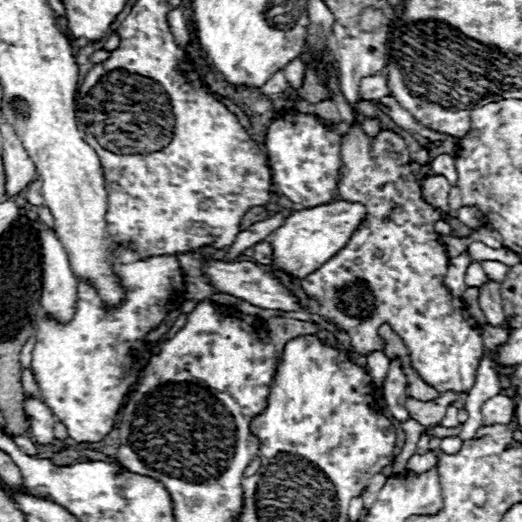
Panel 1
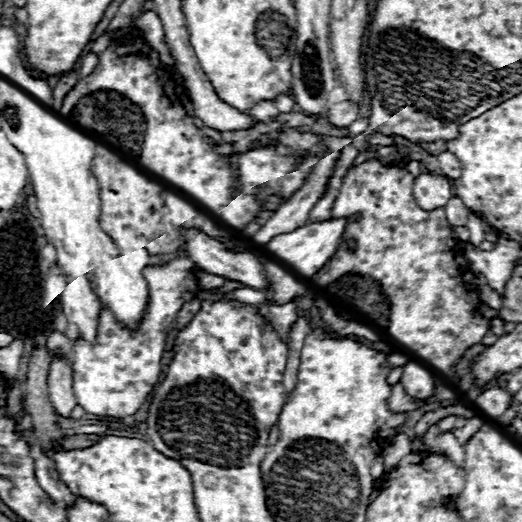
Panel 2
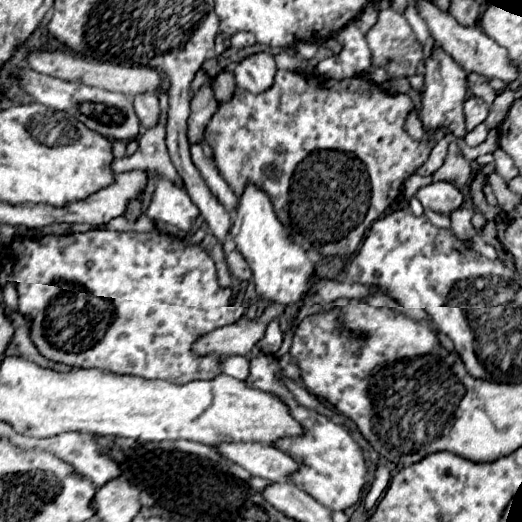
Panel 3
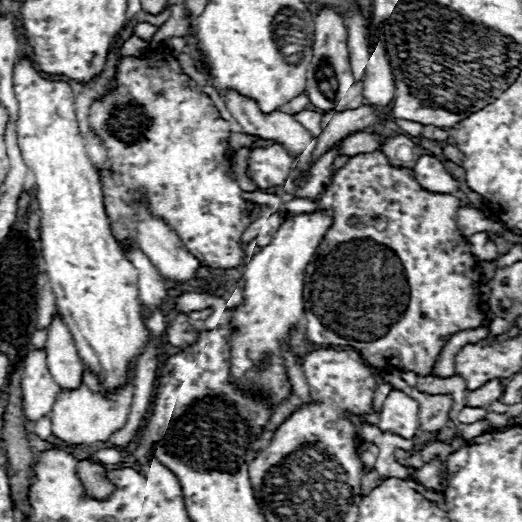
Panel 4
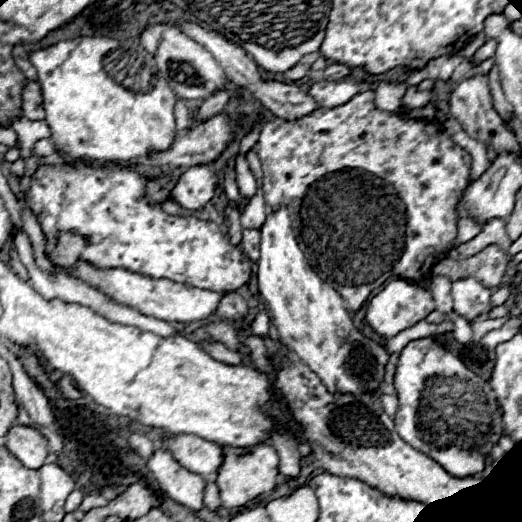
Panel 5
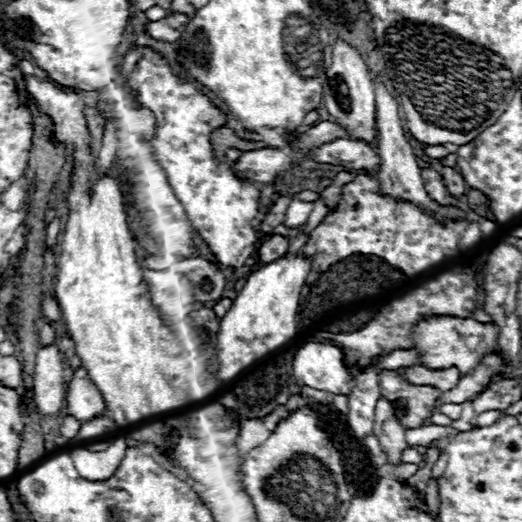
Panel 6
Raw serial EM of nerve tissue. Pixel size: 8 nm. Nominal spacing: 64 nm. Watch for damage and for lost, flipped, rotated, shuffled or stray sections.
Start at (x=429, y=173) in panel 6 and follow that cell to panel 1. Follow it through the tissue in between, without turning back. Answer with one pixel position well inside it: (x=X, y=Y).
(x=436, y=191)

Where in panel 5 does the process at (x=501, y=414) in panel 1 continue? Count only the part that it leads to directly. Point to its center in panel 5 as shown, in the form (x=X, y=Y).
(x=520, y=216)

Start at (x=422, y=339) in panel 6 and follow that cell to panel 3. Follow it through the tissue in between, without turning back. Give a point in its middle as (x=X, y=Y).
(x=443, y=102)

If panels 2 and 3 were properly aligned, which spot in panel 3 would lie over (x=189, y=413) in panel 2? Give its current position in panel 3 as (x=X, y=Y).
(x=390, y=420)

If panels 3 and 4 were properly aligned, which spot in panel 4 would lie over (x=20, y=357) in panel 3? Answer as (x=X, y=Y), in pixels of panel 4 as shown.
(x=72, y=91)

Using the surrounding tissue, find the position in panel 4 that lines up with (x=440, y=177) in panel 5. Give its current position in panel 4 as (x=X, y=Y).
(x=448, y=313)

